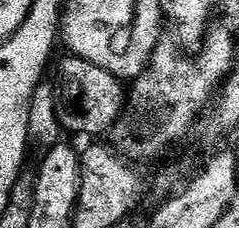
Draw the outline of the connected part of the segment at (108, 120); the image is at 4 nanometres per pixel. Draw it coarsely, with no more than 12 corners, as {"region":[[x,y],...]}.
{"region":[[79,56],[58,68],[58,121],[102,138],[125,111],[117,76]]}

